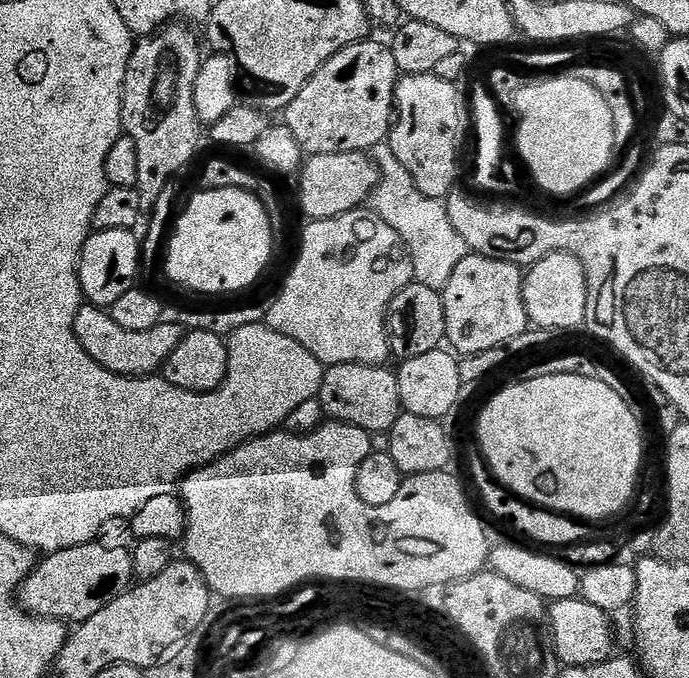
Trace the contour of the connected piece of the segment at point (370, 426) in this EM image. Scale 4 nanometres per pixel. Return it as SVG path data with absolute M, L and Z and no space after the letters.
M334 364L325 371L318 404L324 407L325 417L353 424L365 431L391 432L401 414L398 378L388 366L378 364Z

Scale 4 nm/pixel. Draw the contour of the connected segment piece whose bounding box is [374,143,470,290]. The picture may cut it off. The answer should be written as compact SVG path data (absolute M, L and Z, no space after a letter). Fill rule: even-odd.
M387 143L380 144L374 149L376 167L380 169L380 182L383 185L384 200L374 204L374 210L384 221L400 233L402 242L408 246L408 253L412 255L412 274L415 283L425 284L437 290L443 290L446 282L450 282L452 272L458 267L462 258L470 255L466 242L454 230L450 222L448 206L444 200L435 200L426 194L410 178L406 166L394 158L391 147ZM404 224L416 224L416 240L404 229Z

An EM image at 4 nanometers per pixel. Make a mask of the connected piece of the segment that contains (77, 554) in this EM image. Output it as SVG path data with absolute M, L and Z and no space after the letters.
M100 543L70 546L66 550L47 553L20 585L20 607L34 616L62 620L68 626L79 626L94 618L98 610L110 606L110 602L133 587L132 554L127 547L107 548Z

